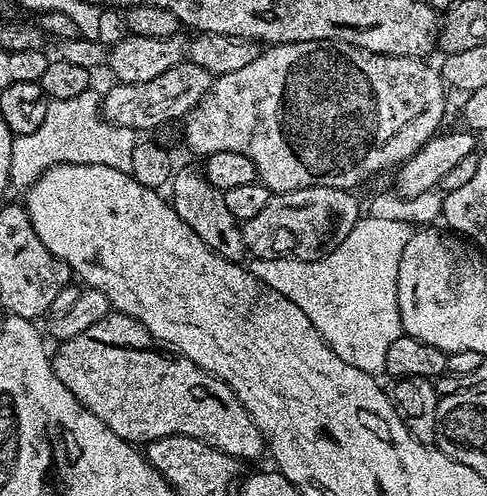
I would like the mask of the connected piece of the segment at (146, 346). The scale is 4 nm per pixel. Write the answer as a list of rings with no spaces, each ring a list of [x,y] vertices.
[[[111,311],[104,319],[100,319],[100,323],[92,323],[92,327],[88,327],[86,333],[69,337],[66,341],[61,342],[57,348],[58,350],[53,350],[52,353],[56,379],[60,379],[60,383],[64,383],[64,387],[68,387],[68,391],[72,391],[72,395],[76,395],[76,399],[80,404],[88,411],[92,411],[92,415],[96,415],[96,419],[100,419],[100,423],[104,423],[109,429],[116,431],[116,435],[120,435],[120,439],[131,443],[149,443],[161,437],[171,437],[172,435],[195,437],[220,451],[224,451],[228,455],[238,458],[239,462],[242,463],[254,461],[261,453],[264,453],[262,433],[256,427],[256,423],[250,418],[250,412],[240,403],[238,396],[219,377],[213,377],[210,373],[205,373],[196,363],[192,363],[192,359],[188,359],[184,354],[171,349],[164,342],[156,340],[139,321],[132,319],[126,313]]]

